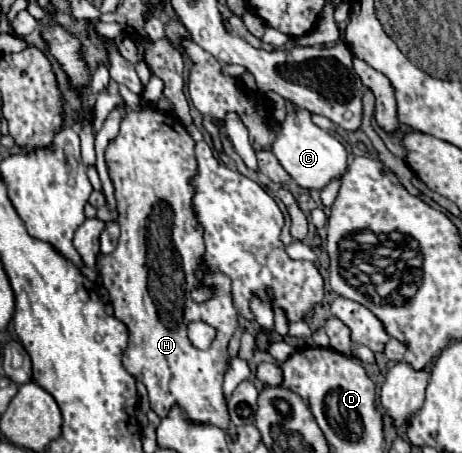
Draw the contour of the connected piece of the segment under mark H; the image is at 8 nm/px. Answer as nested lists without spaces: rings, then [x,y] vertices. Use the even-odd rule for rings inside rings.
[[[121,102],[121,106],[125,110],[125,116],[121,120],[119,134],[109,142],[105,150],[109,178],[115,186],[121,238],[113,254],[97,258],[97,266],[103,278],[103,286],[109,292],[115,318],[119,318],[129,330],[129,346],[123,352],[123,366],[131,376],[147,386],[151,410],[155,410],[161,418],[173,404],[179,404],[189,420],[227,428],[229,414],[221,386],[223,374],[229,364],[227,344],[237,330],[237,310],[231,304],[231,280],[221,272],[205,276],[205,282],[215,284],[217,288],[211,300],[207,300],[205,304],[195,304],[191,300],[191,290],[197,286],[195,270],[199,268],[201,256],[205,252],[201,226],[197,226],[197,218],[191,206],[193,188],[189,186],[189,178],[197,168],[195,140],[189,136],[189,132],[173,112],[159,110],[157,106],[143,106],[141,110],[133,110],[125,102]],[[191,320],[203,320],[217,328],[217,338],[207,350],[197,350],[189,342],[187,324]]]

